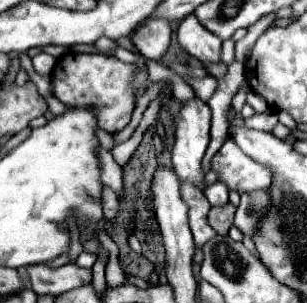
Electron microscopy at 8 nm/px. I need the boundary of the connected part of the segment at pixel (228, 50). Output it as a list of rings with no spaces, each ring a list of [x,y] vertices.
[[[228,39],[223,41],[221,50],[221,61],[230,65],[235,60],[235,41]]]

